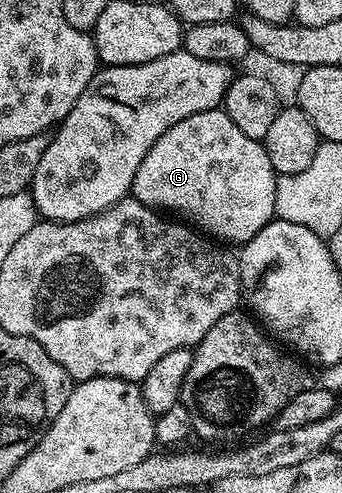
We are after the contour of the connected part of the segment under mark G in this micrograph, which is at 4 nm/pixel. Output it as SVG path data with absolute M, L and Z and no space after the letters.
M218 108L187 116L187 120L179 120L179 124L167 128L167 132L155 140L151 152L143 156L143 164L139 164L139 172L135 172L131 194L144 206L150 206L158 212L168 212L192 224L210 239L225 244L244 244L251 241L268 222L274 221L278 177L264 145L258 139L244 134L235 125L235 120L231 120L224 109Z

